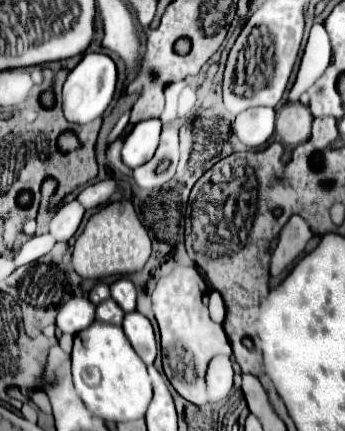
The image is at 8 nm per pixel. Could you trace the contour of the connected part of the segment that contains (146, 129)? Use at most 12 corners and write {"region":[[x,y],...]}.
{"region":[[160,119],[134,125],[124,139],[122,161],[146,163],[158,147]]}

